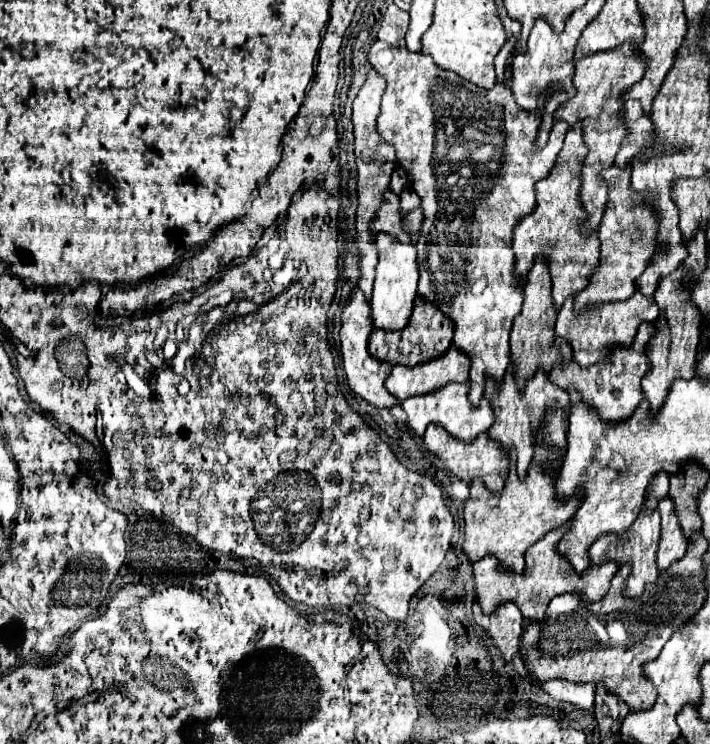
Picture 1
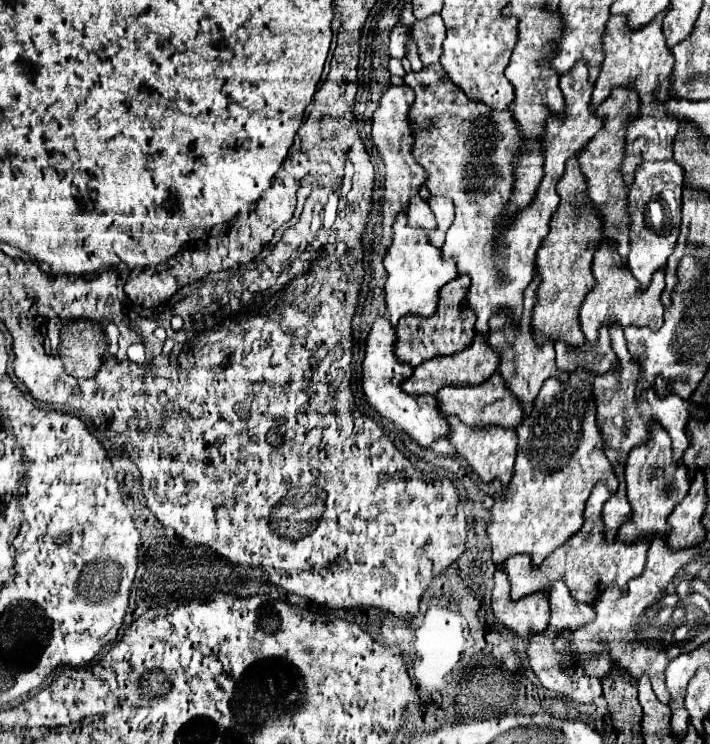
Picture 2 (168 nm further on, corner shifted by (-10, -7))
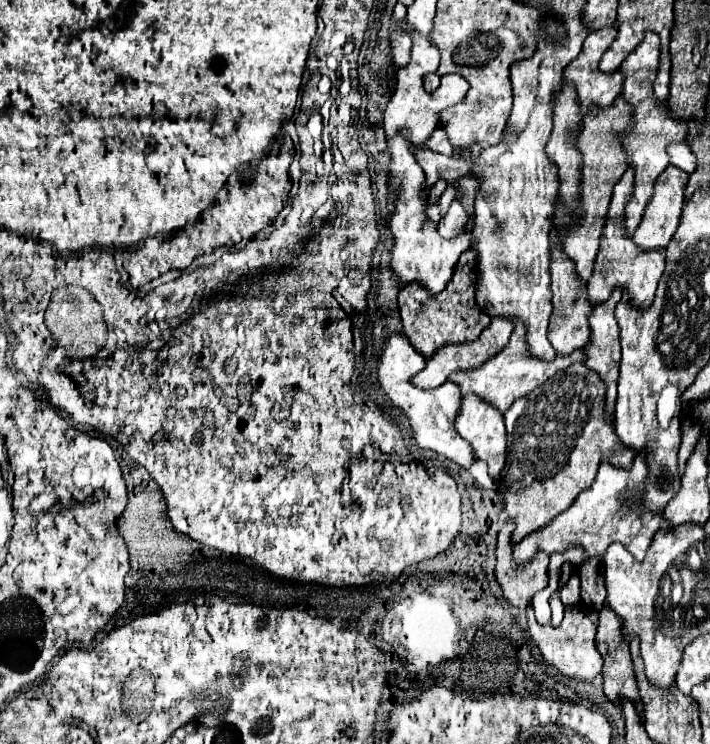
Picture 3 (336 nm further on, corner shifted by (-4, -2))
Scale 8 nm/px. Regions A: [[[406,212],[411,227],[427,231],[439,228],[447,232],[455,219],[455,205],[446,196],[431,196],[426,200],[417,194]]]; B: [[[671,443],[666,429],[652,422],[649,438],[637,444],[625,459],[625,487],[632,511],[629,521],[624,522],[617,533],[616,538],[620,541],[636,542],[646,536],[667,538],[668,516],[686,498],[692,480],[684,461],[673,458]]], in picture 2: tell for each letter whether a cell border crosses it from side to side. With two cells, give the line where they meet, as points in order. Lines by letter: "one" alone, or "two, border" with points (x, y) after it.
A: two, border (427, 200), (433, 214), (438, 227)
B: one

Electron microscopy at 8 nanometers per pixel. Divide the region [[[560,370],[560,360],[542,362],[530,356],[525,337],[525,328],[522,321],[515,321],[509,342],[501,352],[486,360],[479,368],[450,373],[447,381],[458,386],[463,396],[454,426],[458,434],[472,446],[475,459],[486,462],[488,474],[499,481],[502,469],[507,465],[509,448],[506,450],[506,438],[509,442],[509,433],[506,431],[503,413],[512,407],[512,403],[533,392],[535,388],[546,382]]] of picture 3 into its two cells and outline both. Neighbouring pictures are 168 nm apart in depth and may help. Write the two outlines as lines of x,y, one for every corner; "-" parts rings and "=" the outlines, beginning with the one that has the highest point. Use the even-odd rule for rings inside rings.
515,321
509,342
501,352
486,360
479,368
450,373
447,381
456,384
462,396
472,393
483,402
488,402
494,408
498,408
500,412
505,413
512,407
512,403
528,395
529,392
533,392
548,378
558,373
558,370
560,370
560,360
542,362
542,360
530,356
526,344
525,328
522,321
=
469,393
463,396
458,415
454,420
458,434
471,444
475,459
483,460
488,464
488,474
497,482
502,469
507,465
509,452
509,448
506,450
506,438
509,442
509,433
506,431
503,418
503,412
500,412
498,408
494,408
488,402
483,402
478,396

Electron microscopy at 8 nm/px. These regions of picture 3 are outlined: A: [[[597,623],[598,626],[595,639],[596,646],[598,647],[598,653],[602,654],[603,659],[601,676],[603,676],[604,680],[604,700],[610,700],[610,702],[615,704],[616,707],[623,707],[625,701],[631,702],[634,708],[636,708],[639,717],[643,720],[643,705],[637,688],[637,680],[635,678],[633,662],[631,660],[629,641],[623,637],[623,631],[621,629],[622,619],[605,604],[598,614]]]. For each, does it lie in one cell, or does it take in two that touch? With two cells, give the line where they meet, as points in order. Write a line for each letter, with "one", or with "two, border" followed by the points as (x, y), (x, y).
A: one

